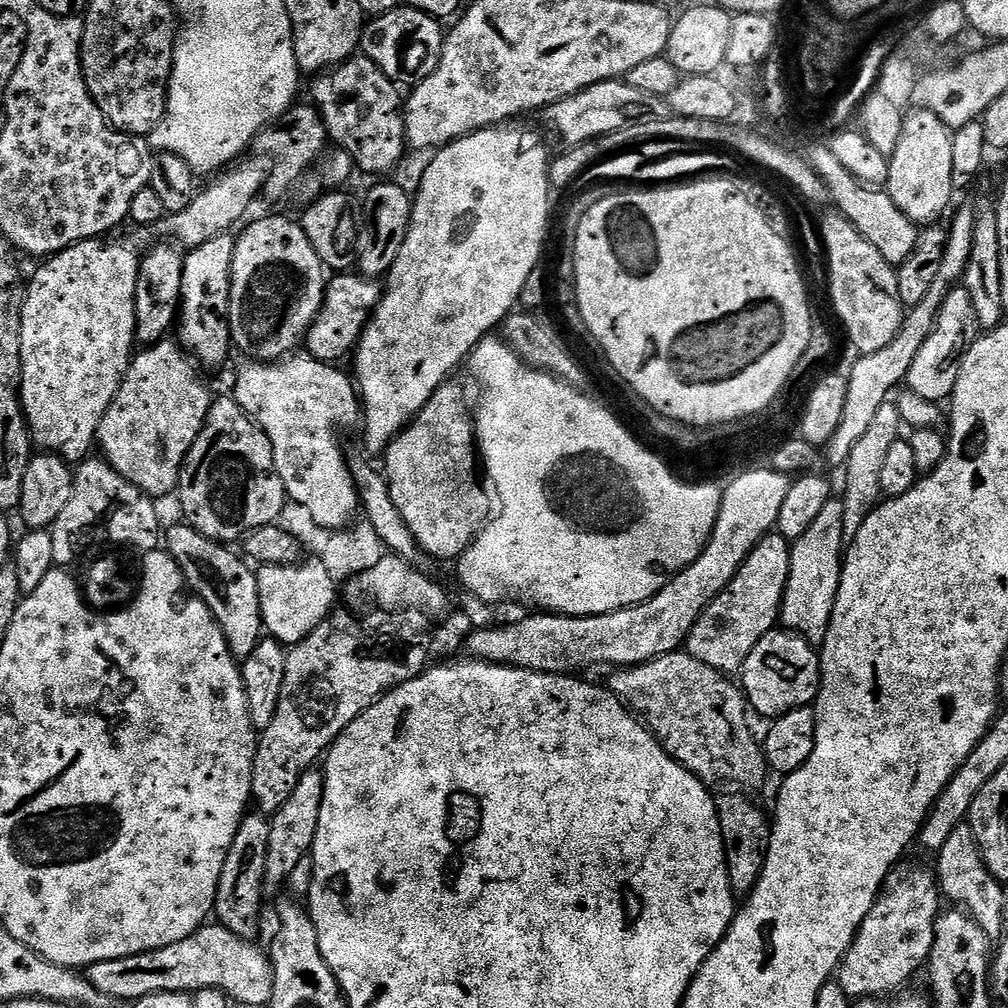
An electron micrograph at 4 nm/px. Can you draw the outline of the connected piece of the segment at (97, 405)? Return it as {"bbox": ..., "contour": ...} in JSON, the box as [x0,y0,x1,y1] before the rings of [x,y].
{"bbox":[20,238,140,462],"contour":[[[97,238],[94,240],[83,240],[81,244],[72,244],[69,248],[63,248],[61,252],[56,253],[55,256],[45,259],[44,264],[32,276],[32,281],[27,281],[26,291],[24,293],[24,305],[22,306],[22,374],[20,375],[20,401],[24,407],[24,416],[28,420],[28,433],[32,436],[32,443],[37,449],[43,450],[45,453],[53,456],[60,456],[62,459],[69,462],[80,462],[89,455],[88,452],[97,443],[96,435],[100,429],[102,418],[106,414],[106,410],[110,410],[110,402],[114,402],[114,398],[120,392],[120,387],[124,381],[124,375],[128,369],[128,365],[132,363],[134,355],[134,345],[136,344],[136,327],[134,326],[134,286],[138,286],[138,266],[140,265],[140,256],[132,248],[127,248],[124,244],[107,244],[109,241],[104,238]]]}

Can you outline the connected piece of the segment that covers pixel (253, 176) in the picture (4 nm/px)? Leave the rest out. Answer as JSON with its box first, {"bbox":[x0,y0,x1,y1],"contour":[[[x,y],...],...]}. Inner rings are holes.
{"bbox":[154,160,269,250],"contour":[[[247,160],[217,175],[213,184],[208,184],[205,188],[203,185],[190,206],[186,206],[186,210],[165,215],[164,219],[154,226],[154,232],[160,235],[157,237],[167,238],[181,248],[191,250],[210,242],[210,238],[231,233],[231,228],[251,210],[252,203],[261,199],[264,183],[268,181],[269,161]]]}

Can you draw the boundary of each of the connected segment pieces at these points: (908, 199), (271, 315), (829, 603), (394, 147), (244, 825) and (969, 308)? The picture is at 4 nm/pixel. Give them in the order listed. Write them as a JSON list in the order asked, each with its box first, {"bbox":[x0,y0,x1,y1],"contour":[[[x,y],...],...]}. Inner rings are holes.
[{"bbox":[886,110,953,226],"contour":[[[912,110],[904,117],[898,150],[888,158],[890,174],[886,191],[894,206],[917,226],[932,226],[952,204],[953,169],[952,132],[933,112]]]},{"bbox":[228,216,324,362],"contour":[[[264,216],[254,221],[241,236],[235,237],[235,242],[232,285],[228,299],[228,329],[232,331],[232,348],[245,352],[248,358],[256,362],[285,359],[299,340],[301,343],[302,333],[324,304],[324,263],[318,258],[314,246],[310,246],[310,238],[306,238],[303,223],[296,221],[295,224],[284,216]]]},{"bbox":[780,498,846,646],"contour":[[[833,498],[822,506],[818,518],[810,522],[810,530],[797,540],[791,541],[790,574],[780,607],[780,620],[783,627],[790,632],[797,632],[806,642],[813,646],[823,645],[830,618],[834,614],[834,602],[840,585],[842,557],[846,551],[842,510],[844,501]]]},{"bbox":[312,54,409,178],"contour":[[[357,54],[343,64],[336,65],[327,74],[320,74],[315,77],[312,84],[312,96],[315,107],[318,109],[320,117],[324,119],[324,128],[328,131],[328,139],[339,151],[350,154],[353,165],[360,168],[372,178],[380,178],[383,172],[392,172],[400,164],[400,159],[404,156],[404,148],[409,147],[408,135],[404,129],[404,110],[402,107],[401,89],[396,81],[386,78],[374,62],[367,60],[362,54]]]},{"bbox":[215,814,270,938],"contour":[[[263,814],[245,815],[238,826],[238,834],[234,834],[234,842],[226,854],[226,866],[222,866],[222,878],[218,882],[215,919],[234,934],[245,938],[255,937],[260,928],[260,900],[265,899],[266,846],[270,846],[269,817]]]},{"bbox":[906,287,978,402],"contour":[[[953,287],[942,302],[940,313],[936,319],[934,330],[926,342],[922,342],[922,350],[914,358],[914,366],[910,366],[906,381],[907,391],[918,394],[918,398],[926,398],[937,402],[949,399],[958,382],[960,359],[968,351],[968,345],[976,339],[978,325],[974,314],[974,302],[970,302],[970,294],[962,287]]]}]

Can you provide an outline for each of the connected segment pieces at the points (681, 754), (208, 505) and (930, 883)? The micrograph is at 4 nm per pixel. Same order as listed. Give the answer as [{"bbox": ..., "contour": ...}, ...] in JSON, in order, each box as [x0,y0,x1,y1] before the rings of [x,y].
[{"bbox":[606,650,766,789],"contour":[[[687,650],[671,652],[633,668],[618,668],[606,681],[609,692],[616,693],[629,709],[642,721],[645,728],[655,736],[672,757],[703,784],[737,784],[737,789],[756,788],[764,780],[766,765],[762,745],[750,736],[746,728],[746,697],[739,687],[731,684],[723,672],[698,662]]]},{"bbox":[179,395,286,542],"contour":[[[231,395],[224,396],[221,400],[220,397],[213,399],[206,414],[206,422],[194,446],[190,446],[184,466],[180,469],[179,496],[180,508],[184,511],[183,519],[191,524],[194,530],[211,540],[240,542],[249,532],[277,523],[281,519],[279,516],[284,512],[286,493],[276,469],[270,438],[266,438],[263,430],[256,427],[255,422],[244,413],[242,406],[238,406],[238,402]]]},{"bbox":[838,862,941,1001],"contour":[[[907,862],[897,864],[884,880],[884,887],[844,955],[838,969],[842,990],[853,1001],[888,998],[899,993],[905,987],[903,984],[927,965],[934,944],[936,917],[941,911],[940,885],[933,869]]]}]

